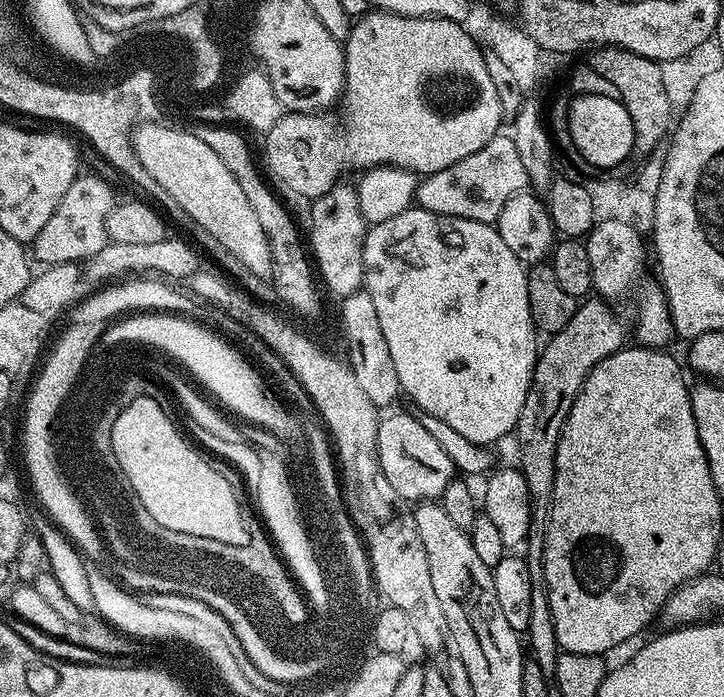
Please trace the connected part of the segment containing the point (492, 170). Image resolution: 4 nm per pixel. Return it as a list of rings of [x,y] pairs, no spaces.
[[[498,134],[486,142],[478,154],[470,154],[470,158],[462,158],[462,162],[454,162],[454,166],[446,166],[446,170],[438,170],[423,177],[416,186],[415,203],[439,216],[466,218],[495,225],[498,214],[502,214],[502,206],[506,206],[514,194],[528,187],[526,169],[522,167],[518,146],[514,146],[511,135]]]

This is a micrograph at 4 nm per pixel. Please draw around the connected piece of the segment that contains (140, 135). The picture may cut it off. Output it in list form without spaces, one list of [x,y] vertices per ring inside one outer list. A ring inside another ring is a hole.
[[[141,124],[132,132],[134,154],[138,154],[138,162],[146,166],[150,178],[186,210],[202,230],[214,234],[222,246],[238,262],[242,262],[245,273],[253,272],[256,276],[273,275],[272,255],[266,234],[262,230],[262,222],[258,222],[258,214],[254,214],[246,194],[242,194],[242,186],[238,186],[238,178],[230,174],[226,162],[202,142],[195,132],[186,133],[183,127],[167,128],[164,125]]]

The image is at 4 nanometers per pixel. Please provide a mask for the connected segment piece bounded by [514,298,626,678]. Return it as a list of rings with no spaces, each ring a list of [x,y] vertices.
[[[588,298],[577,307],[574,318],[562,326],[562,330],[551,333],[547,337],[548,345],[539,349],[534,374],[530,382],[530,390],[526,394],[526,402],[522,402],[522,414],[518,414],[518,422],[514,429],[514,437],[520,443],[520,461],[518,467],[526,478],[526,486],[530,490],[530,502],[532,513],[530,514],[530,530],[527,531],[527,538],[524,543],[524,557],[527,562],[527,570],[530,573],[530,626],[526,633],[528,650],[542,674],[546,677],[553,677],[556,672],[557,658],[560,647],[557,642],[557,635],[554,634],[553,616],[550,614],[548,587],[545,582],[544,554],[545,538],[548,533],[548,515],[552,513],[552,495],[554,494],[554,474],[556,473],[556,451],[562,434],[562,426],[566,426],[566,418],[574,406],[574,398],[582,390],[590,370],[602,362],[610,354],[614,354],[620,348],[625,347],[624,324],[616,317],[616,312],[611,303],[600,298]]]

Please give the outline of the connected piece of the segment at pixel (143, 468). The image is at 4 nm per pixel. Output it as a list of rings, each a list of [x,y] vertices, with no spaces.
[[[138,400],[132,408],[122,410],[120,424],[116,424],[116,452],[131,484],[140,488],[144,504],[152,508],[152,516],[168,524],[166,530],[184,528],[184,532],[228,540],[230,546],[240,546],[250,538],[231,482],[214,465],[207,464],[203,455],[188,452],[185,433],[177,425],[168,424],[150,402]]]

